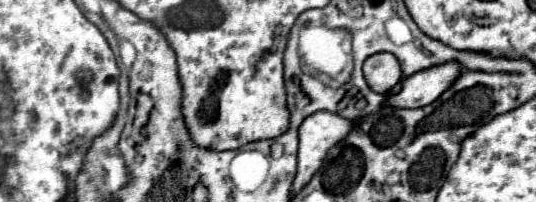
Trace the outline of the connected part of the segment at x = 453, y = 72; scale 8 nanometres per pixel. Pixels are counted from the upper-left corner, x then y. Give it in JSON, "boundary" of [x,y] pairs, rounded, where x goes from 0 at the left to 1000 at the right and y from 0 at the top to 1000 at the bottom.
{"boundary":[[[828,312],[817,332],[802,332],[791,351],[780,351],[776,371],[750,401],[746,460],[724,470],[716,520],[728,530],[795,530],[799,510],[813,500],[862,361],[862,332],[854,312]]]}

